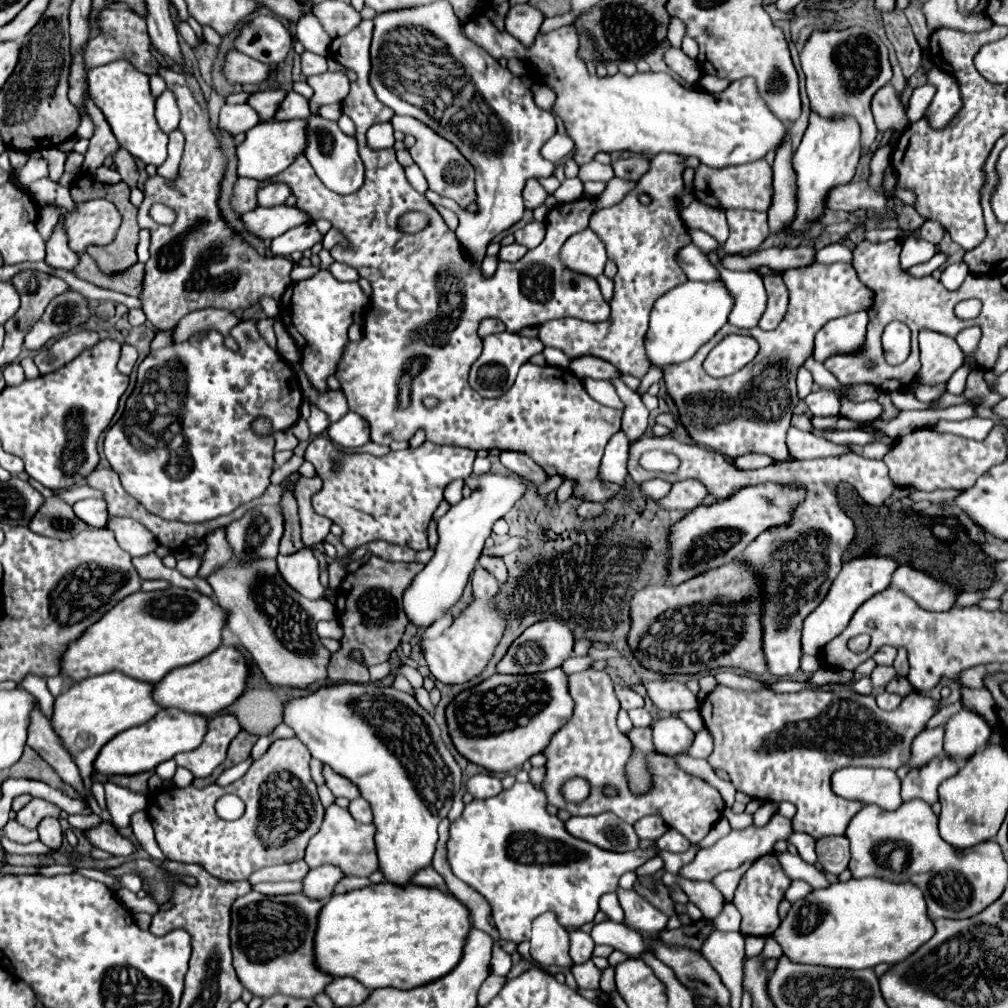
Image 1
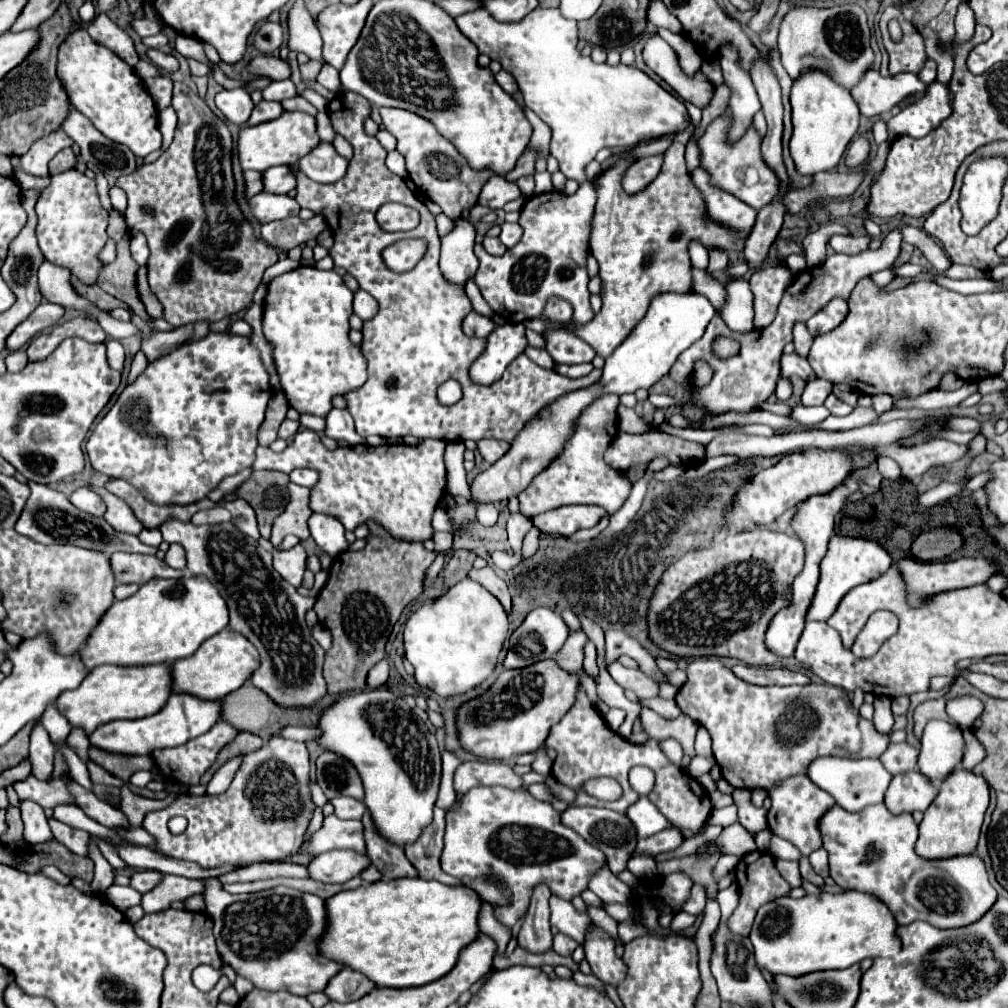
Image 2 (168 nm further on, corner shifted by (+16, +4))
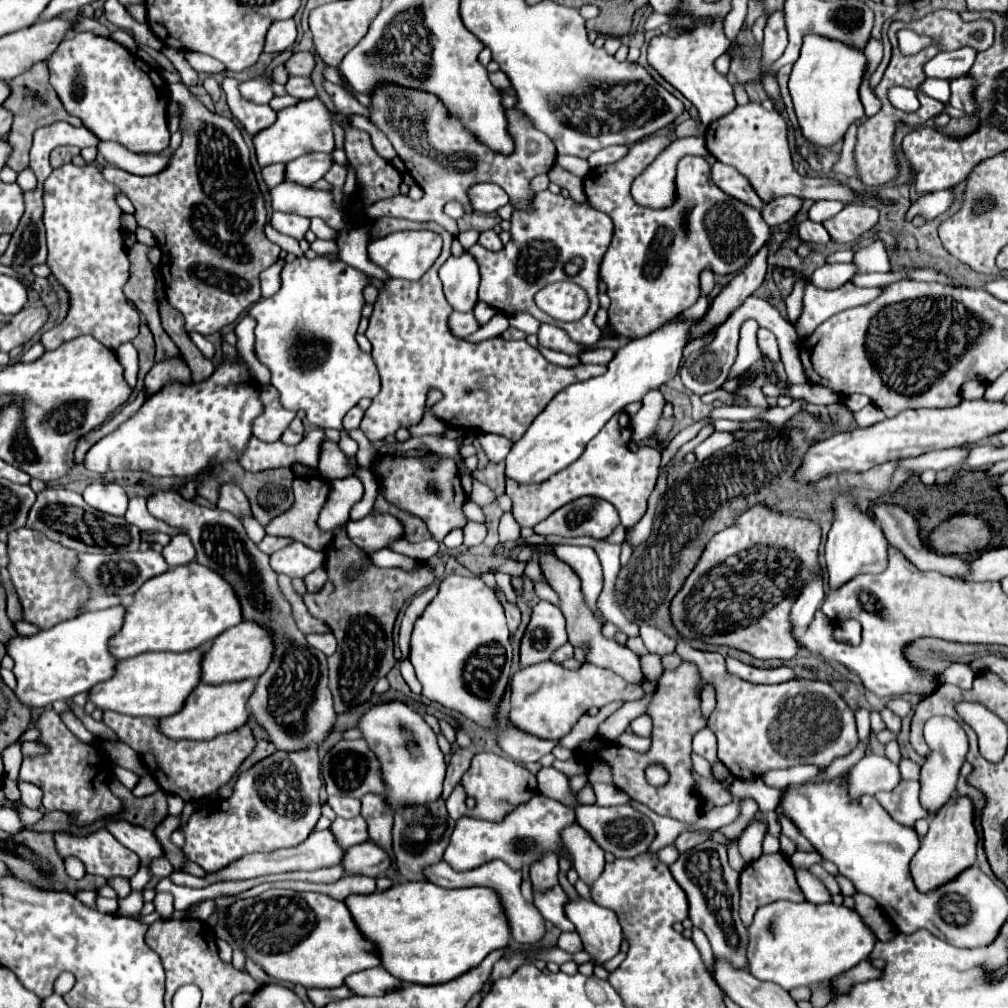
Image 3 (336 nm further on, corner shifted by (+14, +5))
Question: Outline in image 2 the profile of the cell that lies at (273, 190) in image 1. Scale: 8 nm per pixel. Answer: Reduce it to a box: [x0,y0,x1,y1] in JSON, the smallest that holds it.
[262,165,296,195]

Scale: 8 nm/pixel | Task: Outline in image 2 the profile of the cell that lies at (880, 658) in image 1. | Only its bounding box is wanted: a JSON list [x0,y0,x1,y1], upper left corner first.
[854,611,898,659]

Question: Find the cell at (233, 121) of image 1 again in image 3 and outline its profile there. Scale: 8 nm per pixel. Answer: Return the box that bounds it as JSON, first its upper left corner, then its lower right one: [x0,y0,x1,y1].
[240,74,274,104]

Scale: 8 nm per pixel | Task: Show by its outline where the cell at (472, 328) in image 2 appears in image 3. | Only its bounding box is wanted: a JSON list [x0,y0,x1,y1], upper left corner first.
[448,312,480,338]

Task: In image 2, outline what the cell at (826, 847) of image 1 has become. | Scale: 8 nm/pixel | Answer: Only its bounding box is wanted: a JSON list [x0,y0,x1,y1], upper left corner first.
[808,847,828,877]

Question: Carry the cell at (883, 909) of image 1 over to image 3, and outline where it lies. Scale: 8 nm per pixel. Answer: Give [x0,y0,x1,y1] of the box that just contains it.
[748,902,876,990]

